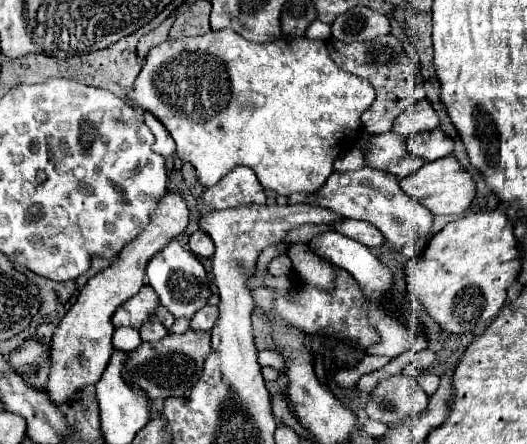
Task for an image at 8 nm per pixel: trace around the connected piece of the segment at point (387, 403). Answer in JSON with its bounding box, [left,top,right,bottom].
[366,374,428,424]

